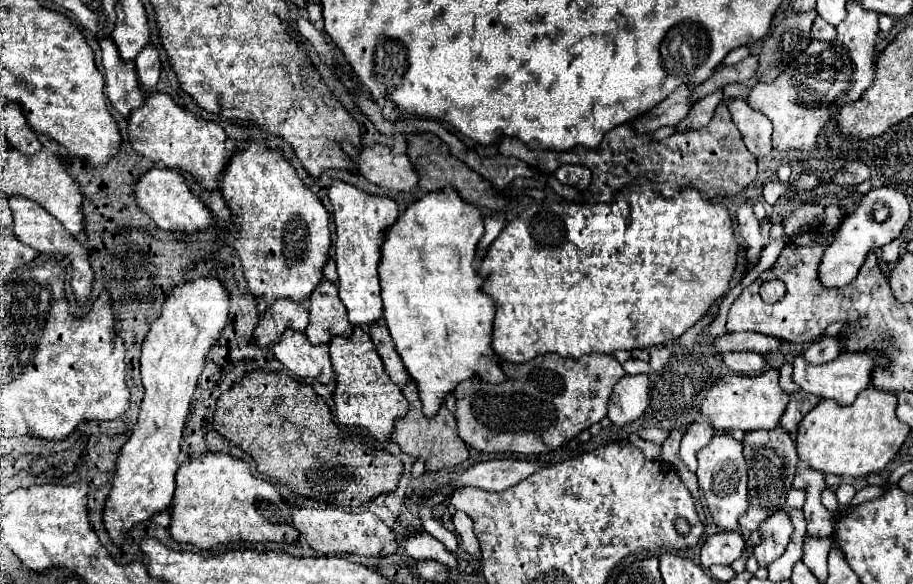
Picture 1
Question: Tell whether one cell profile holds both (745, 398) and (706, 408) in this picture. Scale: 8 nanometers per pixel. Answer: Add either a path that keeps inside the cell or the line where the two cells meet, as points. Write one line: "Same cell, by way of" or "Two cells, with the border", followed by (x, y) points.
Same cell, by way of (747, 401)

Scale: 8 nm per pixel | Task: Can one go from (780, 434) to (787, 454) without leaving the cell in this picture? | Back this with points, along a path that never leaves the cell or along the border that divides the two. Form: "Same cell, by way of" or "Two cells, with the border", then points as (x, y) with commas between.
Same cell, by way of (786, 444)

